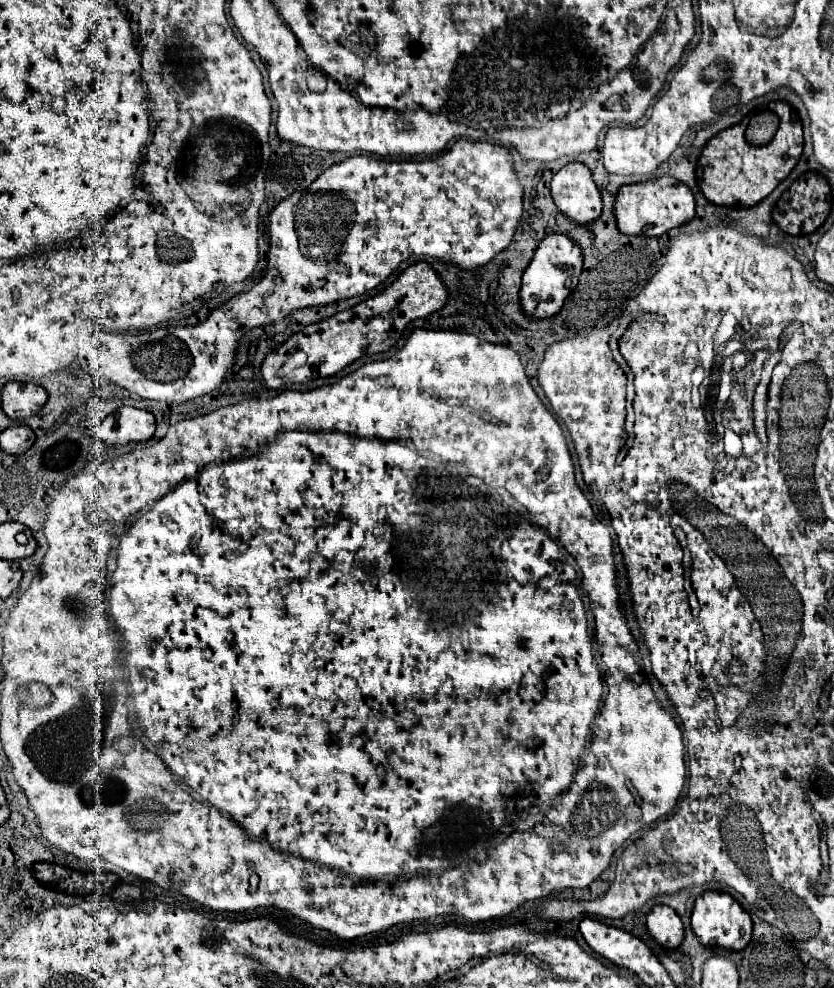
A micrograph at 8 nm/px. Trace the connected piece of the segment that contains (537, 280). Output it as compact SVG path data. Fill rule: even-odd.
M547 234L535 250L533 260L529 262L525 274L523 274L523 288L521 288L521 306L527 310L529 316L535 318L547 318L561 310L565 298L575 286L569 286L571 282L577 282L583 268L583 252L575 244L575 240L569 234Z

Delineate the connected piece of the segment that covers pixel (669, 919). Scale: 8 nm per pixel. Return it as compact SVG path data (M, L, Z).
M655 906L647 914L647 928L663 948L677 948L683 942L683 924L669 906Z

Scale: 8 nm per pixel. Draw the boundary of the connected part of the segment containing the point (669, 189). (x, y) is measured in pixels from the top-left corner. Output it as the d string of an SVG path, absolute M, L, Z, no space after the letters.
M659 178L639 184L621 186L615 200L615 218L623 234L643 234L661 236L667 230L689 222L695 216L695 196L687 184L675 182L673 178Z

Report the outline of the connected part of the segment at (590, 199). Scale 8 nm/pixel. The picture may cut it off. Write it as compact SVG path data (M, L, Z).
M569 162L553 176L551 196L557 208L579 224L597 220L603 208L591 170L581 162Z

